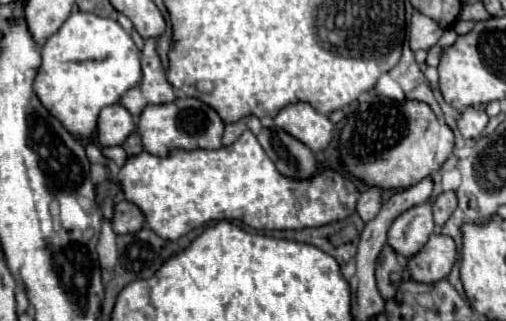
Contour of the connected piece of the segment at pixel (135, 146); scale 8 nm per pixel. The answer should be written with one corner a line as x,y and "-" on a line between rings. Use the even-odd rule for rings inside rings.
137,132
129,134
129,136
127,136
127,140
125,140
121,146
123,146
123,150
127,152
127,156
139,154
139,152
143,150
143,146
141,146
141,138
139,138
139,134
137,134

